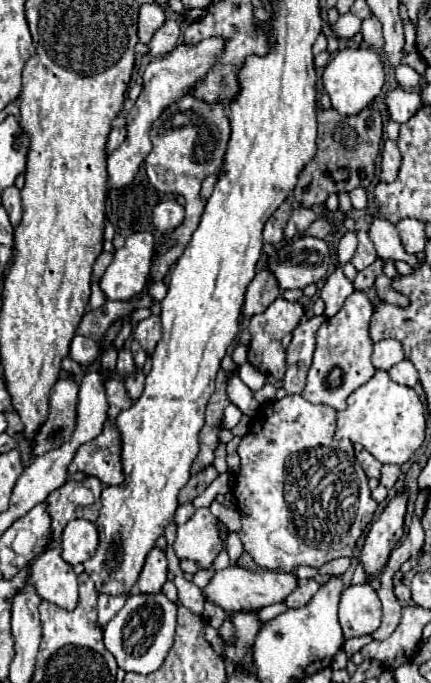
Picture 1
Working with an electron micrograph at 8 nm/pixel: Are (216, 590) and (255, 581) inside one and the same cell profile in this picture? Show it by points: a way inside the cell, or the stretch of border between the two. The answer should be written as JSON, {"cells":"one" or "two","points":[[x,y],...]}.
{"cells":"one","points":[[231,595]]}

